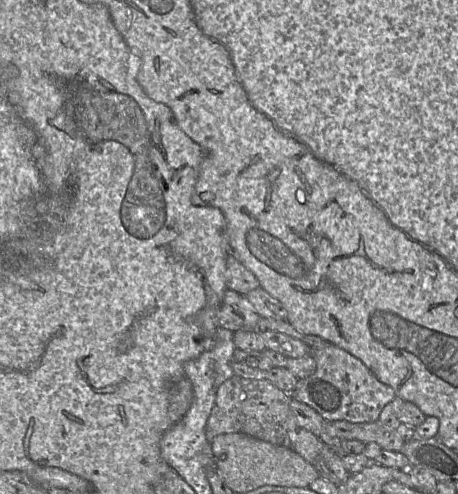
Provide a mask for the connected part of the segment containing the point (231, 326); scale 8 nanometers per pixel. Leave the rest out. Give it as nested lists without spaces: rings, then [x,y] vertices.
[[[225,290],[217,314],[218,325],[231,332],[258,331],[260,316],[247,298],[239,293]]]

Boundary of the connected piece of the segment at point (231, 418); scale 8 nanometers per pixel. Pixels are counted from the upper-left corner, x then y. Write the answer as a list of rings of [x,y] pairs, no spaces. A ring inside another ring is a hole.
[[[233,375],[217,389],[205,426],[207,440],[210,443],[219,434],[244,433],[273,445],[289,448],[313,464],[325,445],[312,432],[297,423],[290,409],[291,398],[290,394],[267,379],[246,379]]]

